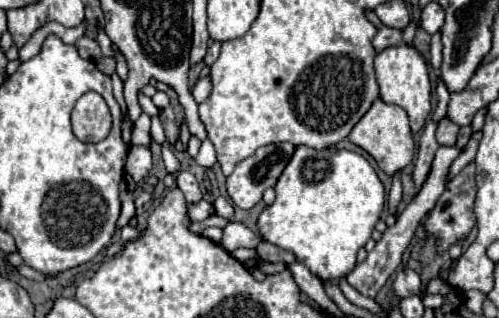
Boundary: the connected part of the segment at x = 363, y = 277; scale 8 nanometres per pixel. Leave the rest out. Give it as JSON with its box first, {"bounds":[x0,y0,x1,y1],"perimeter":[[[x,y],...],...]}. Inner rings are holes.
{"bounds":[346,147,460,297],"perimeter":[[[440,147],[440,149],[436,151],[436,157],[434,157],[434,161],[432,161],[430,173],[428,173],[428,177],[426,177],[422,189],[420,189],[420,191],[416,193],[416,197],[406,205],[406,209],[396,217],[396,223],[384,231],[382,239],[380,239],[380,241],[376,243],[376,247],[368,253],[366,261],[364,261],[364,263],[358,263],[358,265],[354,267],[354,271],[346,275],[346,281],[348,281],[358,293],[362,293],[364,297],[376,297],[376,293],[384,287],[384,283],[386,283],[386,281],[390,279],[390,275],[396,271],[396,267],[398,267],[400,261],[402,261],[402,253],[404,253],[406,247],[410,245],[410,239],[412,239],[416,227],[418,227],[420,221],[428,215],[428,211],[436,205],[438,197],[442,195],[442,191],[444,191],[444,187],[446,187],[446,181],[448,181],[450,165],[452,165],[452,161],[454,161],[458,155],[460,155],[460,149],[456,149],[456,147]]]}

